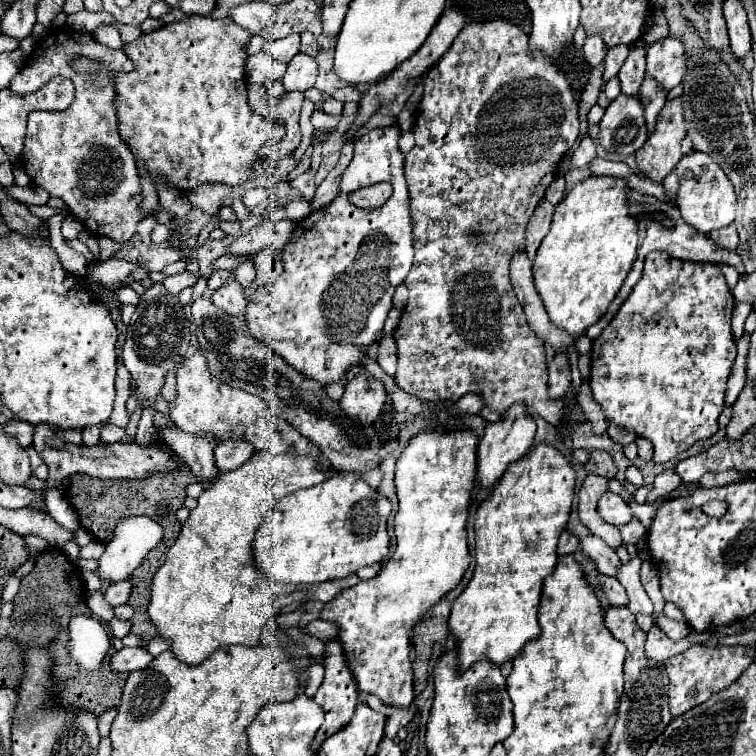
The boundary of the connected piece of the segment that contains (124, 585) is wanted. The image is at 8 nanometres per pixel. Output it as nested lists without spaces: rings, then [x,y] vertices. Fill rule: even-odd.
[[[120,581],[120,583],[114,583],[110,585],[106,591],[104,591],[104,599],[108,605],[116,607],[116,605],[124,605],[130,597],[130,581]]]

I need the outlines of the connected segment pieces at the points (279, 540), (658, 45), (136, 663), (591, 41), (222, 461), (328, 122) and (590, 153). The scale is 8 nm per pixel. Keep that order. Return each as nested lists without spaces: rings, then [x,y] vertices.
[[[344,473],[318,483],[308,489],[300,489],[278,501],[274,511],[264,517],[264,523],[254,537],[254,565],[258,571],[278,583],[312,585],[332,579],[342,579],[356,573],[360,567],[380,563],[388,555],[390,537],[386,533],[386,521],[390,515],[390,501],[372,489],[360,475]]]
[[[674,37],[656,41],[646,53],[646,73],[666,91],[680,85],[684,67],[684,45]]]
[[[124,647],[122,651],[116,651],[110,657],[110,667],[118,673],[132,673],[148,667],[150,661],[152,661],[152,655],[144,647],[134,647],[134,649]]]
[[[600,35],[586,37],[586,43],[584,43],[584,59],[586,59],[586,63],[590,67],[598,67],[604,61],[606,51],[608,51],[608,47],[604,45],[604,41],[602,41]]]
[[[222,441],[214,449],[214,459],[222,473],[238,469],[240,465],[248,463],[252,455],[254,455],[254,447],[248,445],[246,441]]]
[[[316,109],[316,111],[312,113],[312,125],[314,125],[316,129],[318,129],[318,127],[334,129],[336,123],[338,123],[338,117],[330,117],[330,115],[326,115],[326,113],[320,111],[320,109]]]
[[[586,135],[586,137],[578,143],[578,147],[574,149],[574,155],[572,155],[572,161],[570,161],[570,163],[572,163],[574,169],[580,169],[580,167],[592,163],[594,157],[596,157],[596,145],[594,145],[594,141]]]

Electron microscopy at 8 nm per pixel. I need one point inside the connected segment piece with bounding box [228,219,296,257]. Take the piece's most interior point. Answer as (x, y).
(268, 233)

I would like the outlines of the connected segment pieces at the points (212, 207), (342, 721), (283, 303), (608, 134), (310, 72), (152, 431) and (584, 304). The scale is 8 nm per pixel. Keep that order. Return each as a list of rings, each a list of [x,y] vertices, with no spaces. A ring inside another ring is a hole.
[[[220,183],[200,185],[198,189],[188,193],[188,201],[192,201],[194,207],[210,213],[212,219],[218,219],[218,207],[220,207],[218,201],[224,201],[230,195],[230,191],[232,189],[228,185],[220,185]]]
[[[326,641],[326,651],[324,651],[324,657],[322,657],[322,665],[324,665],[324,669],[326,669],[326,673],[324,673],[324,683],[320,685],[318,693],[314,695],[314,701],[324,709],[326,719],[324,719],[322,727],[320,727],[318,733],[316,733],[314,751],[320,749],[320,743],[322,743],[326,737],[334,735],[334,731],[342,729],[342,725],[346,725],[346,723],[350,721],[350,717],[352,717],[352,713],[354,713],[356,699],[358,699],[358,695],[356,695],[358,689],[356,689],[356,685],[354,685],[354,677],[352,677],[352,673],[350,673],[350,669],[348,669],[346,661],[342,661],[342,649],[338,649],[336,641]]]
[[[390,125],[384,129],[372,129],[356,139],[354,157],[340,177],[340,193],[332,199],[332,203],[298,221],[292,237],[280,253],[284,263],[282,275],[258,287],[246,307],[246,327],[250,337],[272,347],[290,367],[324,387],[346,379],[354,365],[362,365],[368,347],[376,343],[378,333],[382,333],[396,287],[404,283],[406,273],[410,273],[412,267],[414,247],[410,197],[402,171],[404,153],[398,149],[398,137],[398,125]],[[382,181],[388,181],[394,187],[392,197],[382,209],[364,211],[350,203],[348,195],[352,191]]]
[[[640,97],[614,99],[600,121],[598,143],[612,155],[632,155],[648,139]]]
[[[296,53],[288,63],[288,71],[282,77],[286,91],[306,91],[314,85],[316,79],[316,61],[304,53]]]
[[[152,407],[143,409],[141,419],[138,423],[136,443],[147,445],[157,439],[158,434],[153,423],[154,415],[156,414],[156,412],[157,411]]]
[[[592,175],[584,181],[580,181],[556,205],[552,227],[538,247],[534,267],[532,267],[534,287],[544,303],[544,309],[548,311],[550,321],[556,327],[564,329],[574,339],[584,335],[586,329],[590,325],[594,325],[606,313],[608,305],[620,291],[620,287],[636,259],[636,247],[638,247],[636,221],[628,211],[628,205],[624,201],[624,191],[626,191],[626,183],[622,179],[614,179],[614,177]]]

